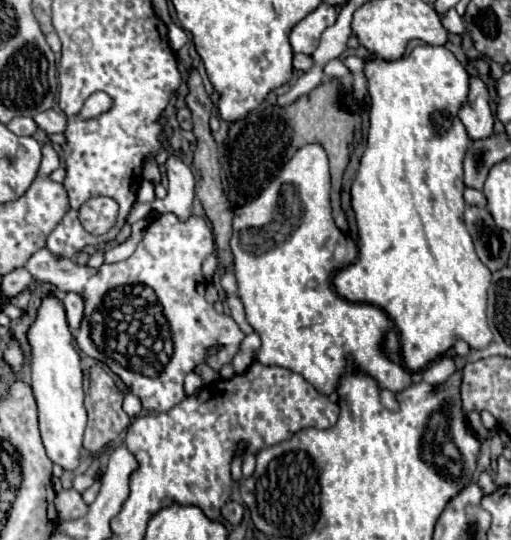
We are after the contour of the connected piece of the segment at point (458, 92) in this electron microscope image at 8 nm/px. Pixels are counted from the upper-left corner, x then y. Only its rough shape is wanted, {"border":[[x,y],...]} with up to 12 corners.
{"border":[[365,60],[359,258],[417,372],[493,340],[463,222],[469,74]]}

